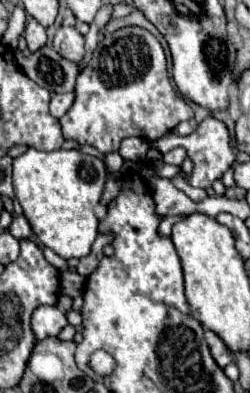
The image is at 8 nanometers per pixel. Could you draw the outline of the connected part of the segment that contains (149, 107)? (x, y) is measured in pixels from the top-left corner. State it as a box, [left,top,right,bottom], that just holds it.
[60,27,194,153]

